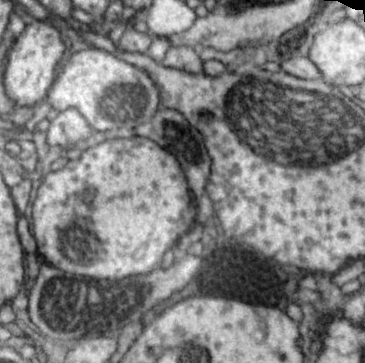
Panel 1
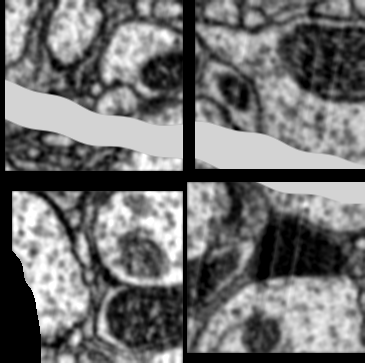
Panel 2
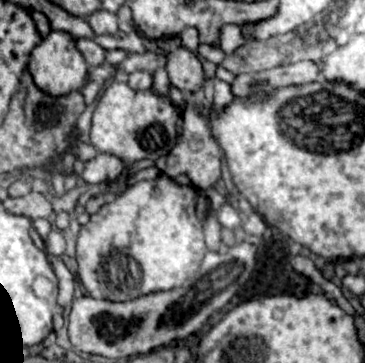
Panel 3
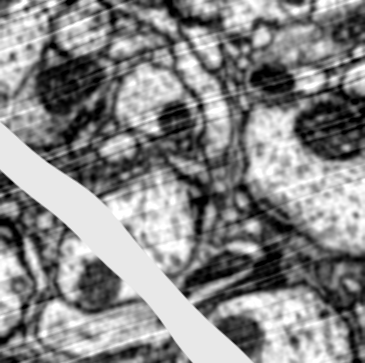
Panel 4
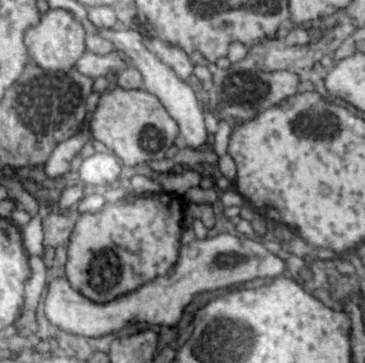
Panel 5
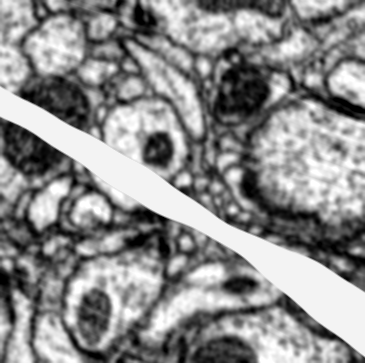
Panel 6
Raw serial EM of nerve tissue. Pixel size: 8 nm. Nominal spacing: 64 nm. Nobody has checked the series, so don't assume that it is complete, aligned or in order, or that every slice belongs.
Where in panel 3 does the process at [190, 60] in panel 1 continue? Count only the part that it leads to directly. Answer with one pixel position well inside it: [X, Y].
[184, 68]

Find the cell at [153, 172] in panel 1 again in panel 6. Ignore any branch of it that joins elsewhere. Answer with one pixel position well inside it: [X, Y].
[107, 297]

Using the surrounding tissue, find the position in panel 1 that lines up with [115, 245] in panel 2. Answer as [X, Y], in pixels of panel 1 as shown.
[54, 230]

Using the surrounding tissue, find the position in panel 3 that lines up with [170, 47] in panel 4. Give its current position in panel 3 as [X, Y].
[144, 74]

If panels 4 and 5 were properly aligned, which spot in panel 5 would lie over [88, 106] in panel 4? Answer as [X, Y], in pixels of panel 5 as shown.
[63, 123]

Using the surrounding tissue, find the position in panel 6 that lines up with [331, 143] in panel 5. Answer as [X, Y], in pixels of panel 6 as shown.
[336, 135]

